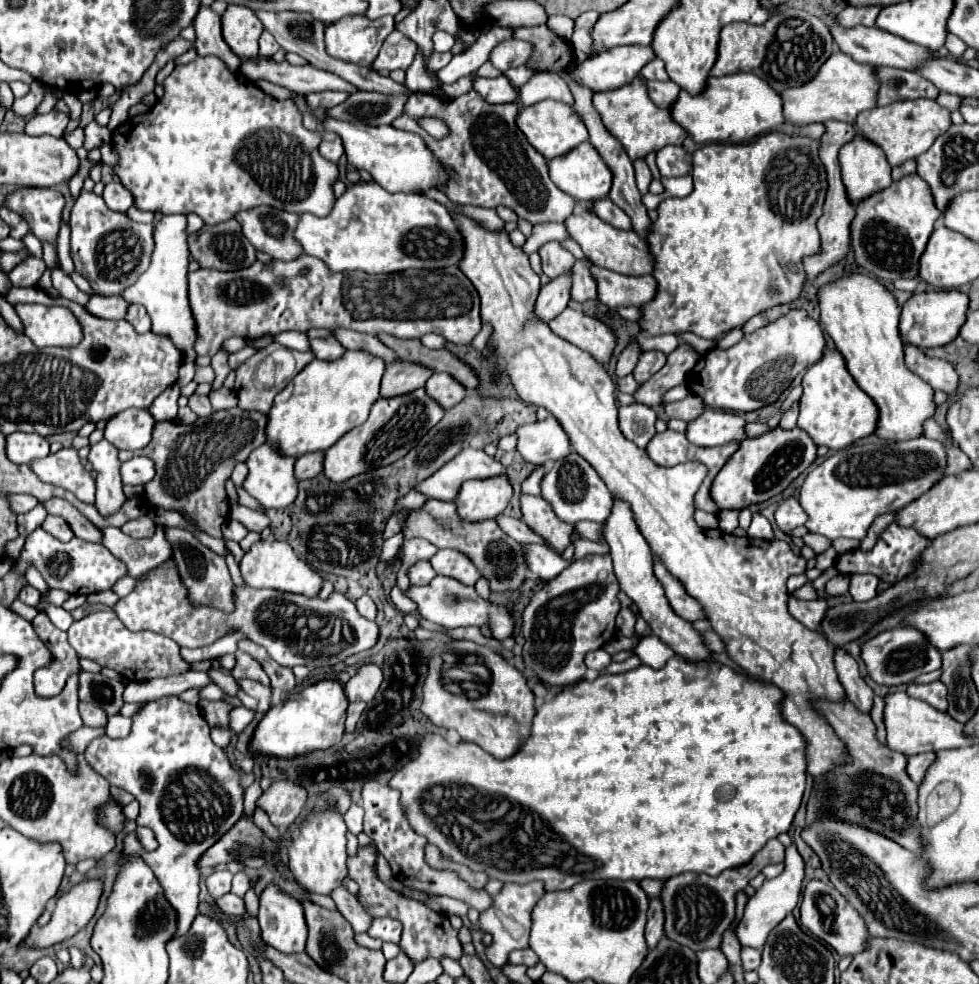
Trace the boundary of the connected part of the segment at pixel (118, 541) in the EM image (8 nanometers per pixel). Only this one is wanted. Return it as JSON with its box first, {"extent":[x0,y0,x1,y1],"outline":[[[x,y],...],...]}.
{"extent":[103,526,173,576],"outline":[[[157,526],[157,532],[151,538],[135,540],[123,534],[119,528],[105,528],[103,530],[103,544],[123,560],[131,572],[131,576],[139,576],[153,566],[171,558],[173,550],[165,538],[165,526]]]}

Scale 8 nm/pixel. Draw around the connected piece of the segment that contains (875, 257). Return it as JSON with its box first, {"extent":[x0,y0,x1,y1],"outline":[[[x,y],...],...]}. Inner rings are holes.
{"extent":[851,174,939,280],"outline":[[[915,174],[891,182],[889,188],[871,194],[855,204],[855,218],[851,222],[851,244],[859,266],[881,280],[917,278],[919,258],[939,218],[929,184]]]}

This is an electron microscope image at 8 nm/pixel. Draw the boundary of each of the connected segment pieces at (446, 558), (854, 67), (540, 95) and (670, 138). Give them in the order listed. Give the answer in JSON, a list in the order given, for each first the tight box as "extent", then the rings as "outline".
[{"extent":[431,550,479,586],"outline":[[[437,550],[431,558],[431,566],[437,574],[457,578],[459,582],[465,582],[465,586],[473,586],[479,580],[479,572],[473,562],[459,550]]]},{"extent":[779,50,879,126],"outline":[[[835,50],[825,66],[805,84],[797,88],[783,90],[779,96],[783,100],[783,114],[789,126],[807,126],[811,122],[827,122],[827,120],[841,120],[853,124],[857,114],[869,108],[875,108],[875,96],[877,96],[879,82],[875,78],[873,66],[853,62],[847,54],[841,54]]]},{"extent":[521,72,573,106],"outline":[[[537,72],[525,86],[521,86],[521,102],[525,106],[537,104],[539,100],[561,100],[573,106],[573,94],[567,82],[557,72]]]},{"extent":[593,78,687,160],"outline":[[[635,78],[631,84],[625,84],[621,88],[595,94],[593,106],[599,112],[609,134],[613,134],[625,146],[631,160],[643,158],[649,152],[659,152],[667,144],[683,144],[683,140],[687,138],[687,132],[671,120],[669,112],[661,110],[649,100],[647,88],[639,78]]]}]

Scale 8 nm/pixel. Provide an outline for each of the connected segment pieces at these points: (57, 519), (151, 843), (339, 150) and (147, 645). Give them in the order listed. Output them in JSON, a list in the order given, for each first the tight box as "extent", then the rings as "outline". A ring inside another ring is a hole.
[{"extent":[41,516,73,542],"outline":[[[47,516],[43,526],[41,526],[45,532],[49,532],[51,536],[59,538],[61,542],[69,542],[73,538],[73,532],[69,530],[67,522],[61,518],[61,516]]]},{"extent":[135,828,157,852],"outline":[[[137,828],[135,834],[137,834],[137,840],[143,846],[143,850],[149,852],[149,850],[157,848],[157,840],[155,840],[155,836],[153,836],[153,832],[149,828]]]},{"extent":[319,132,345,162],"outline":[[[323,132],[321,138],[323,138],[323,142],[319,144],[319,152],[331,162],[339,162],[339,158],[345,154],[341,138],[337,138],[337,134],[333,134],[333,132]]]},{"extent":[69,610,189,682],"outline":[[[113,610],[93,612],[85,618],[73,622],[69,628],[69,644],[77,652],[79,658],[97,660],[105,668],[117,670],[123,678],[133,682],[153,680],[159,676],[171,676],[189,670],[189,664],[179,656],[179,646],[159,634],[153,632],[131,632],[121,626],[121,620]]]}]

